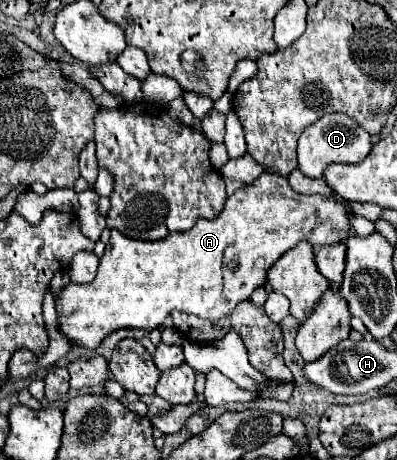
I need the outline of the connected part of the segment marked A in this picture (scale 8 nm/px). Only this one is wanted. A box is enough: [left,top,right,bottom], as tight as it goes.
[56,174,352,350]

